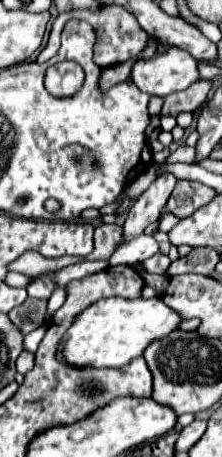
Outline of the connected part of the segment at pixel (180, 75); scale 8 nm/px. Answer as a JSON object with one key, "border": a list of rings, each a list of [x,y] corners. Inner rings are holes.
{"border":[[[171,47],[159,51],[155,57],[137,61],[131,71],[133,83],[149,95],[167,97],[177,91],[185,91],[199,81],[197,61],[187,51]]]}

